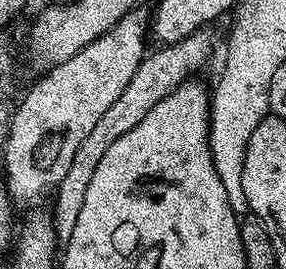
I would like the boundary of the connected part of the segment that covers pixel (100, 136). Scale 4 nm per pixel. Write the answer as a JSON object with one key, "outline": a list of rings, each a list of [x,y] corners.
{"outline":[[[210,26],[198,28],[180,42],[155,47],[155,52],[153,49],[140,62],[136,74],[132,74],[128,86],[124,86],[124,91],[120,93],[120,98],[116,98],[112,106],[108,106],[108,111],[96,121],[96,127],[85,136],[84,142],[80,142],[76,154],[72,154],[68,174],[64,174],[64,178],[52,193],[54,235],[59,241],[64,242],[72,234],[72,229],[76,226],[80,215],[80,209],[84,206],[88,185],[92,183],[92,173],[100,163],[100,158],[104,158],[108,146],[112,146],[116,138],[128,134],[128,130],[132,130],[132,126],[136,126],[136,122],[140,122],[140,118],[144,118],[144,114],[148,114],[148,110],[152,110],[156,102],[160,102],[172,90],[179,88],[185,80],[198,74],[194,72],[200,71],[209,62],[210,55],[214,52],[214,30]]]}

